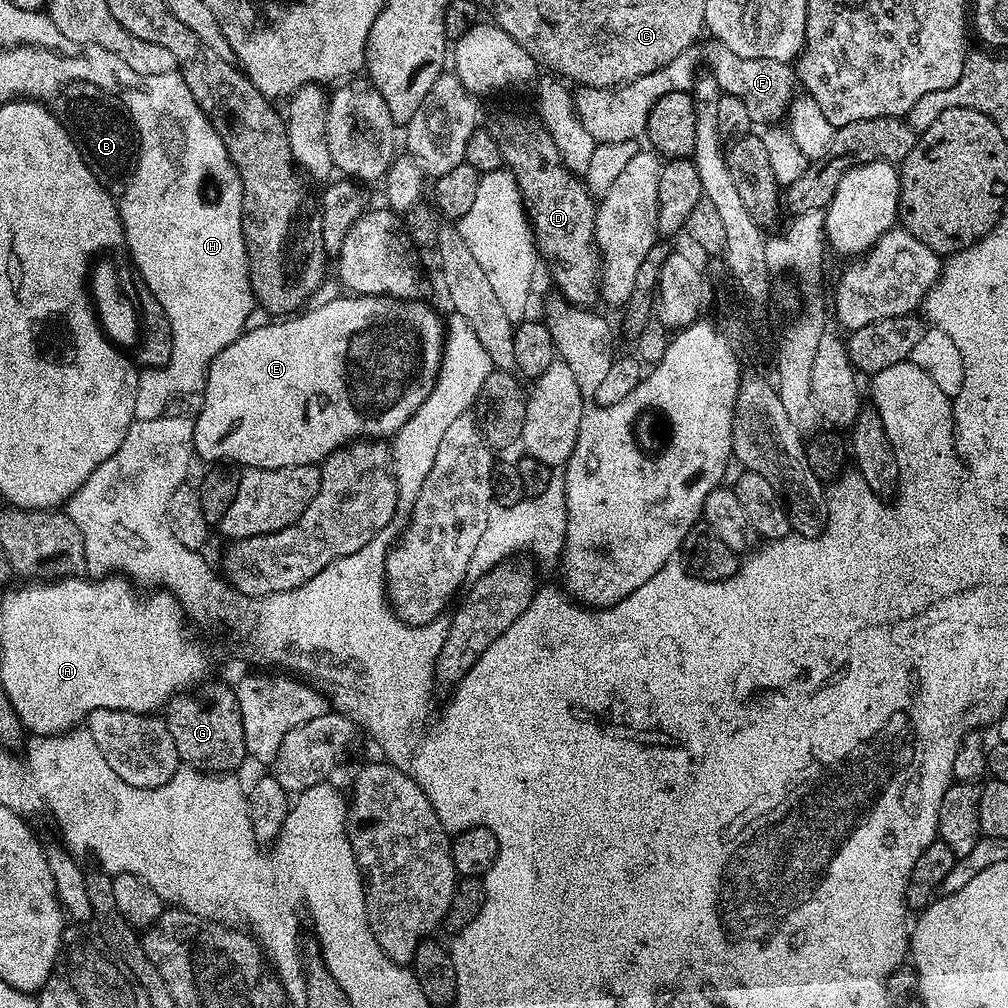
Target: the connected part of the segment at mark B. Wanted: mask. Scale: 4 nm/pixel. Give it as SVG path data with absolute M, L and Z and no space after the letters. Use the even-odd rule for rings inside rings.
M75 80L56 93L54 111L74 146L78 146L82 162L90 166L90 174L94 174L108 192L123 193L134 174L138 141L128 109L106 90L90 82Z

